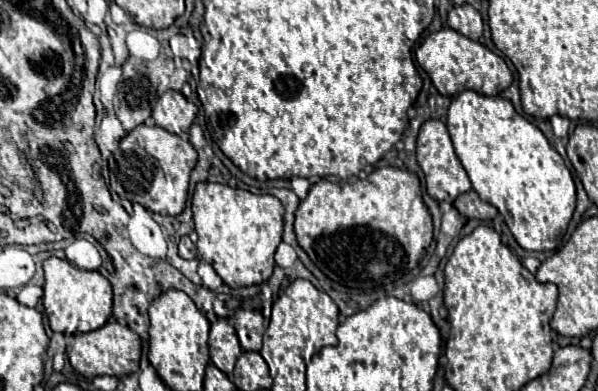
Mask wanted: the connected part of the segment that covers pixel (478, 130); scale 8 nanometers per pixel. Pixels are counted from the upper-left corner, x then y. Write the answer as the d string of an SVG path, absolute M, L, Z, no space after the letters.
M473 90L453 98L447 112L447 130L473 190L499 210L523 250L551 252L563 242L575 210L575 184L569 168L543 132L519 116L501 96L481 96Z

